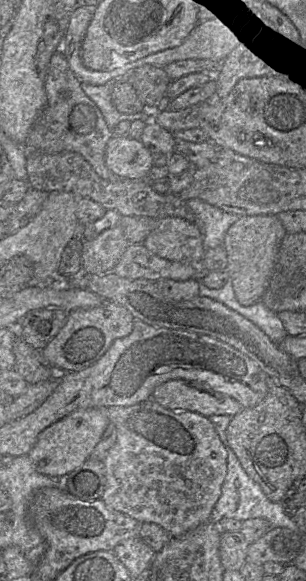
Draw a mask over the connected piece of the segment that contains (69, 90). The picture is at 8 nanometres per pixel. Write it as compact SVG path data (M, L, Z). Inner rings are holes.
M61 50L56 51L49 62L45 91L47 104L34 122L25 141L27 150L38 150L49 154L72 151L81 154L103 179L116 182L128 179L115 175L105 163L105 148L113 136L98 106L85 94L81 81L69 67Z

